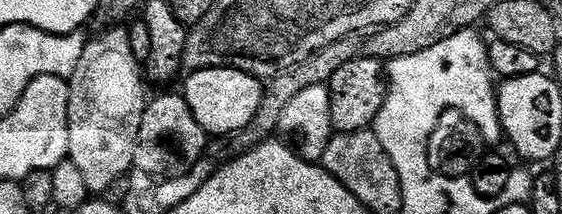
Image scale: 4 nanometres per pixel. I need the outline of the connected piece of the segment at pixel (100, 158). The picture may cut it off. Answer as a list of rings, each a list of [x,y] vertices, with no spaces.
[[[109,27],[94,41],[86,40],[83,59],[79,59],[79,67],[75,67],[68,83],[68,160],[79,167],[90,194],[103,195],[115,179],[126,176],[134,168],[136,140],[147,104],[143,65],[131,51],[128,28]]]

